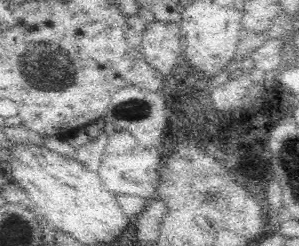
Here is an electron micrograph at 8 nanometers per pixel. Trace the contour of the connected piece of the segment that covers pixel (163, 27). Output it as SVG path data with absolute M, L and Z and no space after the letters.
M149 22L143 31L143 58L153 69L157 69L163 78L169 76L179 64L179 57L183 55L178 44L180 22Z

